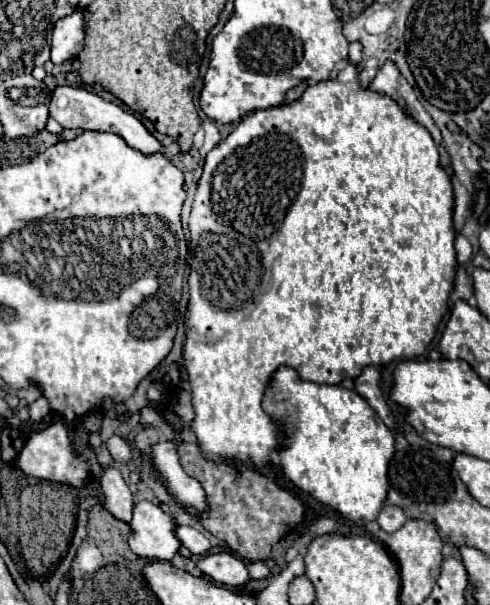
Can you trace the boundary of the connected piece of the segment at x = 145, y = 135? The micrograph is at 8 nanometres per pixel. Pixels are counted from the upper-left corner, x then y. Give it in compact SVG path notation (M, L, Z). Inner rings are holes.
M58 85L52 91L50 117L56 119L64 129L68 129L68 127L80 127L84 131L86 129L94 129L94 131L112 131L112 133L118 133L132 149L138 149L140 153L158 153L158 151L162 151L160 141L142 125L142 121L136 115L122 111L118 105L100 99L98 95L88 93L86 89Z

